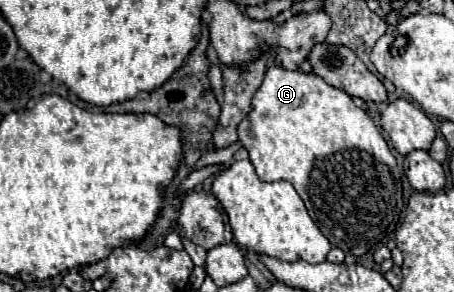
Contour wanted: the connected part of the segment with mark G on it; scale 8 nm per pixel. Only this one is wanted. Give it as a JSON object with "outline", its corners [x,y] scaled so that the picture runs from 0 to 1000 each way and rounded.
{"outline":[[[597,223],[584,250],[579,291],[557,332],[548,394],[526,421],[522,462],[531,497],[548,517],[548,545],[570,613],[588,627],[615,613],[637,620],[667,682],[685,750],[733,846],[795,880],[870,791],[888,716],[874,551],[822,408],[791,373],[756,305],[720,291],[694,250],[667,250],[659,236],[637,243],[619,223]]]}

